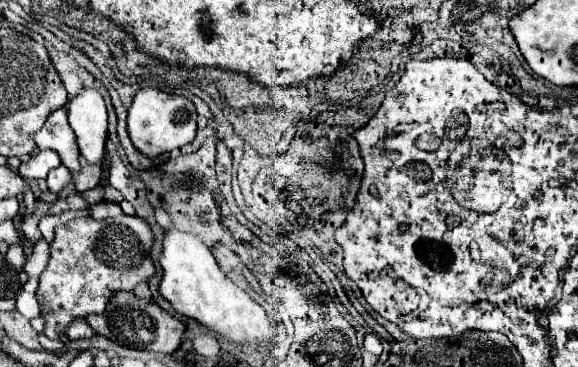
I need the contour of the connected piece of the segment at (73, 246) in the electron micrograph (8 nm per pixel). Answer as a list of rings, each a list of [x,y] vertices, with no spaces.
[[[86,215],[60,225],[50,243],[50,261],[46,271],[40,275],[36,291],[42,317],[46,319],[44,335],[60,339],[66,325],[76,317],[104,313],[106,301],[114,291],[128,291],[138,283],[148,281],[154,275],[154,265],[150,261],[152,241],[152,231],[140,217],[120,215],[98,221]]]

